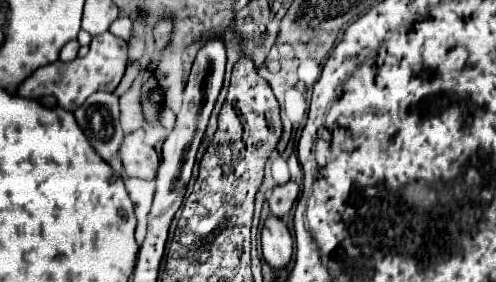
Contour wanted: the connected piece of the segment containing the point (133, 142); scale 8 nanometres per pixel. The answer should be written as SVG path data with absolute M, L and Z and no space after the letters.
M139 133L127 135L121 145L119 157L129 177L139 177L147 181L155 179L155 173L159 169L159 153L155 151L155 147L143 141L143 135Z

